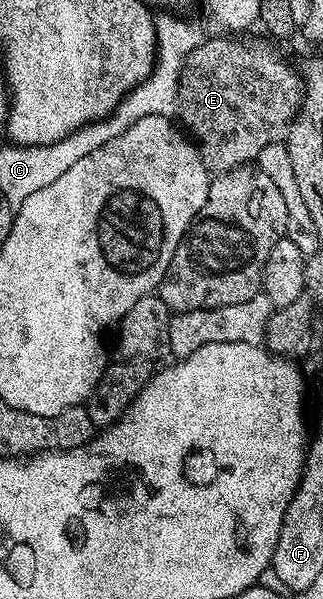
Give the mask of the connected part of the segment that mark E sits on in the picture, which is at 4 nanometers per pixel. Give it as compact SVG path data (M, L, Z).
M215 36L219 38L204 37L201 44L197 44L197 48L193 48L193 52L189 52L189 56L185 56L185 64L181 68L181 76L179 77L179 100L177 103L177 118L181 123L182 129L193 139L196 146L199 147L199 155L205 164L207 173L214 176L224 174L238 166L245 166L254 163L258 159L261 148L265 148L268 144L284 141L287 132L291 128L292 122L299 114L299 106L303 103L303 79L300 71L295 70L270 46L272 43L267 42L238 42L235 36Z

